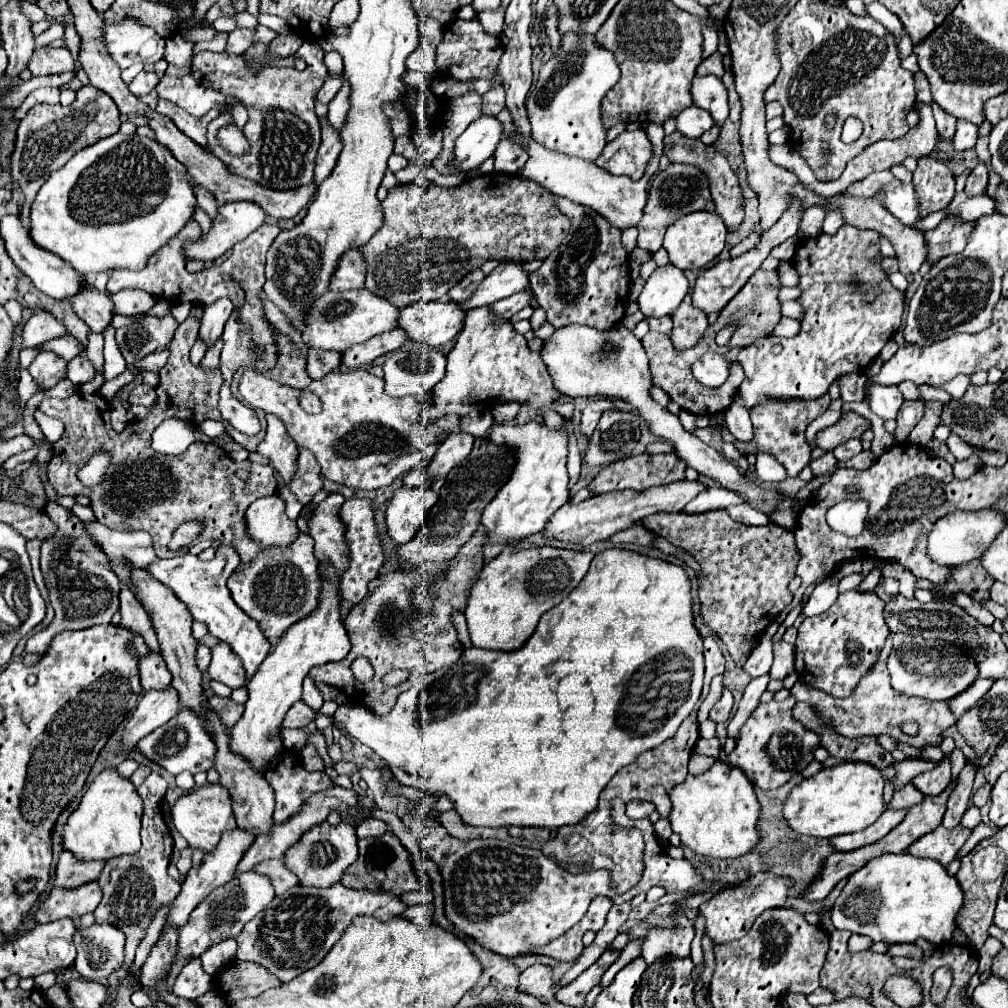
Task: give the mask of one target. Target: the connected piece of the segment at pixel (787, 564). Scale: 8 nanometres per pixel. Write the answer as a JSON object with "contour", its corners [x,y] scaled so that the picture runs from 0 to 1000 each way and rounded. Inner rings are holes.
{"contour":[[[699,507],[691,511],[682,509],[650,509],[648,513],[640,513],[638,521],[646,527],[650,527],[654,533],[662,535],[664,539],[682,545],[697,564],[697,572],[693,574],[693,594],[695,594],[695,610],[699,618],[709,626],[709,630],[715,632],[715,636],[721,640],[727,656],[731,660],[737,660],[743,652],[745,644],[749,642],[747,632],[755,630],[759,622],[771,612],[777,602],[785,598],[785,586],[781,584],[783,576],[789,572],[793,549],[789,541],[787,527],[777,525],[769,519],[763,519],[759,523],[743,523],[727,517],[719,507]]]}

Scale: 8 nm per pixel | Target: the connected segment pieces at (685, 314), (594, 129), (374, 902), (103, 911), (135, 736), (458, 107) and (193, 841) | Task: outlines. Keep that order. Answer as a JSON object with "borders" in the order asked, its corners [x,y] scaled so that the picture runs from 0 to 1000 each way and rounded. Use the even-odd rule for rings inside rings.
{"borders":[[[[682,293],[672,309],[666,313],[668,314],[668,326],[666,326],[666,338],[670,346],[686,346],[691,342],[691,338],[697,334],[701,326],[701,313],[686,303],[686,295]]],[[[559,33],[555,53],[547,55],[535,68],[531,88],[523,96],[523,114],[529,126],[529,138],[551,152],[592,160],[602,142],[602,128],[596,120],[596,100],[614,80],[616,68],[600,47],[592,45],[590,35]]],[[[338,876],[326,880],[326,882],[314,882],[314,880],[303,880],[295,878],[281,888],[275,888],[253,912],[249,912],[241,924],[235,928],[235,951],[241,953],[253,953],[261,959],[265,959],[271,967],[275,967],[281,975],[297,969],[305,961],[313,959],[330,939],[330,936],[340,928],[340,924],[346,920],[348,912],[352,908],[370,908],[374,912],[386,912],[390,908],[396,908],[404,902],[404,898],[398,894],[398,890],[390,890],[390,886],[366,886],[364,882],[344,882]]],[[[150,767],[138,781],[136,781],[144,805],[142,805],[142,840],[134,848],[124,850],[112,850],[112,854],[104,856],[104,862],[98,870],[98,878],[102,884],[102,892],[94,902],[94,916],[106,916],[116,918],[124,926],[124,953],[122,959],[126,961],[134,951],[134,941],[142,934],[144,924],[148,916],[152,914],[154,902],[160,902],[168,894],[172,894],[180,882],[180,878],[168,870],[166,860],[172,846],[172,830],[168,826],[168,820],[160,807],[160,797],[166,785],[166,775],[158,767]]],[[[168,680],[168,684],[150,684],[136,697],[122,729],[122,741],[132,743],[138,733],[154,725],[158,719],[164,719],[180,705],[180,697],[176,691],[176,684]]],[[[471,90],[445,100],[445,108],[439,114],[439,124],[438,124],[438,128],[439,128],[439,150],[430,160],[430,166],[438,174],[453,174],[453,168],[449,168],[449,164],[445,164],[445,160],[449,160],[451,138],[473,116],[477,116],[477,94],[473,94]]],[[[203,779],[197,783],[191,783],[189,787],[182,789],[172,801],[170,801],[170,813],[176,824],[186,832],[186,836],[191,842],[199,842],[201,846],[209,846],[223,824],[235,822],[231,803],[229,803],[229,791],[227,785],[221,779]]]]}

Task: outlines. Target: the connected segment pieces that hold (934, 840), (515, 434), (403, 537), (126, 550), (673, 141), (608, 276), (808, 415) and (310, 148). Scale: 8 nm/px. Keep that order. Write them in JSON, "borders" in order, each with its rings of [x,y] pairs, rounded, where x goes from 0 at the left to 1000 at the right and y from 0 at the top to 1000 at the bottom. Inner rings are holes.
{"borders":[[[[932,818],[922,828],[916,828],[910,836],[906,836],[900,846],[908,850],[924,850],[936,856],[938,860],[947,852],[951,842],[957,838],[957,834],[963,830],[963,822],[957,822],[955,818],[949,818],[947,822],[938,822]]],[[[559,414],[559,420],[555,426],[545,426],[541,418],[523,418],[519,422],[493,422],[485,436],[493,441],[505,441],[513,449],[513,461],[509,463],[509,469],[505,477],[493,487],[493,493],[481,503],[481,509],[477,513],[477,519],[483,525],[483,541],[479,545],[479,555],[485,557],[499,543],[501,539],[517,537],[527,529],[537,527],[547,511],[563,497],[564,487],[564,469],[563,469],[563,441],[564,441],[564,416]]],[[[412,483],[412,485],[394,485],[388,499],[384,501],[384,523],[386,533],[400,541],[406,539],[426,505],[432,501],[434,489],[430,489],[426,483]]],[[[84,519],[92,537],[100,541],[100,545],[108,551],[110,557],[126,555],[136,563],[148,563],[156,551],[152,549],[152,535],[148,529],[120,529],[112,527],[100,519]]],[[[666,132],[660,136],[660,148],[658,152],[666,158],[666,162],[680,162],[680,164],[689,164],[691,168],[695,168],[701,174],[703,180],[703,189],[705,195],[711,203],[711,213],[719,219],[721,227],[729,227],[733,225],[733,221],[737,219],[737,207],[735,207],[735,188],[731,184],[731,176],[725,170],[721,158],[705,144],[695,142],[695,138],[684,138],[684,136],[676,136],[676,132]]],[[[549,193],[549,197],[557,209],[559,205],[564,205],[561,213],[566,217],[566,229],[563,231],[561,241],[557,241],[539,263],[529,269],[525,277],[527,289],[531,291],[533,301],[541,307],[543,318],[553,326],[564,320],[606,326],[620,313],[620,295],[624,287],[624,261],[616,241],[616,229],[608,223],[600,223],[600,215],[580,207],[580,203],[572,203],[553,193]],[[618,273],[622,273],[622,277]]],[[[822,390],[818,394],[811,394],[811,398],[755,398],[745,408],[747,436],[743,439],[729,438],[729,443],[737,451],[763,449],[771,453],[773,459],[779,461],[783,473],[791,473],[793,467],[801,463],[805,455],[805,443],[799,438],[799,426],[807,416],[811,416],[814,410],[822,406],[822,400],[824,400]]],[[[301,42],[296,52],[303,52],[305,66],[293,70],[291,66],[261,66],[251,70],[241,57],[229,53],[197,51],[189,61],[189,76],[207,88],[215,88],[221,94],[235,96],[247,110],[247,120],[242,134],[249,142],[247,156],[227,156],[213,140],[215,130],[233,122],[227,113],[219,113],[205,126],[205,144],[213,156],[217,156],[229,172],[243,178],[251,178],[269,188],[293,188],[311,180],[313,154],[316,144],[316,118],[311,110],[311,94],[316,90],[325,75],[321,63],[321,51],[313,42]]]]}

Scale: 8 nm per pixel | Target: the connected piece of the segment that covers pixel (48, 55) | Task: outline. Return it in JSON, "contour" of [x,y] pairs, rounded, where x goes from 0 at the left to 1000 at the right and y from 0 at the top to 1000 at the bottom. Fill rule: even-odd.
{"contour":[[[41,47],[39,51],[33,53],[29,61],[29,70],[33,74],[55,74],[55,72],[64,72],[74,68],[74,59],[68,49],[59,47],[59,49],[45,49]]]}

